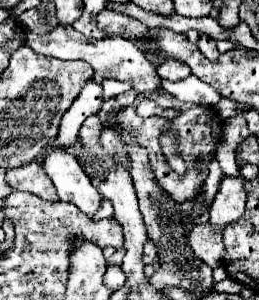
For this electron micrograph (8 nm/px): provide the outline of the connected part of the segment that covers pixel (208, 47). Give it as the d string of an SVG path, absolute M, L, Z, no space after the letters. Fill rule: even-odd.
M202 34L200 42L198 42L198 50L200 50L208 60L216 60L216 58L220 56L220 52L218 52L218 48L216 48L216 40L208 38L206 34Z

